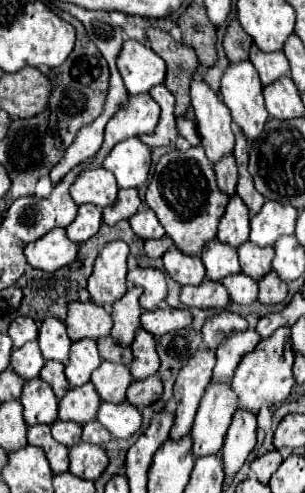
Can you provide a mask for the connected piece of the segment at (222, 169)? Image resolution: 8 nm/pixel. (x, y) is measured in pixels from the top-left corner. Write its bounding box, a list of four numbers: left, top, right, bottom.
[215,155,237,195]

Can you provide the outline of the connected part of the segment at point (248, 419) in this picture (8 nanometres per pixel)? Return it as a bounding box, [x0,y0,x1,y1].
[221,409,257,475]

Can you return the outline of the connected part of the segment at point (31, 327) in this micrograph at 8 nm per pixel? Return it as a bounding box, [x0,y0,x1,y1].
[7,315,39,349]

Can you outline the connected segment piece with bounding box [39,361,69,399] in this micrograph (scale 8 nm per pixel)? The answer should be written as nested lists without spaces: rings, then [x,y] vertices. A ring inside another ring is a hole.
[[[47,361],[43,365],[39,377],[53,387],[57,399],[61,399],[67,393],[67,389],[69,389],[69,383],[67,383],[65,373],[63,373],[63,363],[59,363],[59,361]]]

